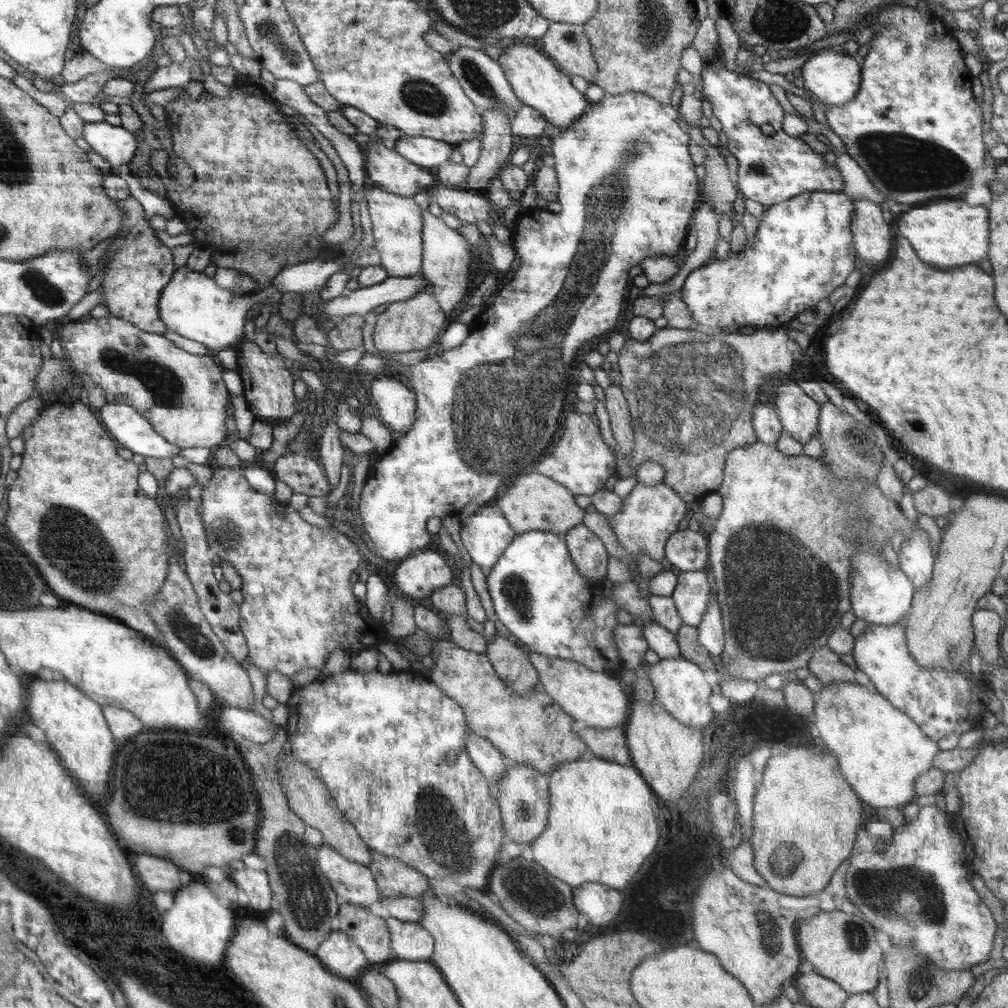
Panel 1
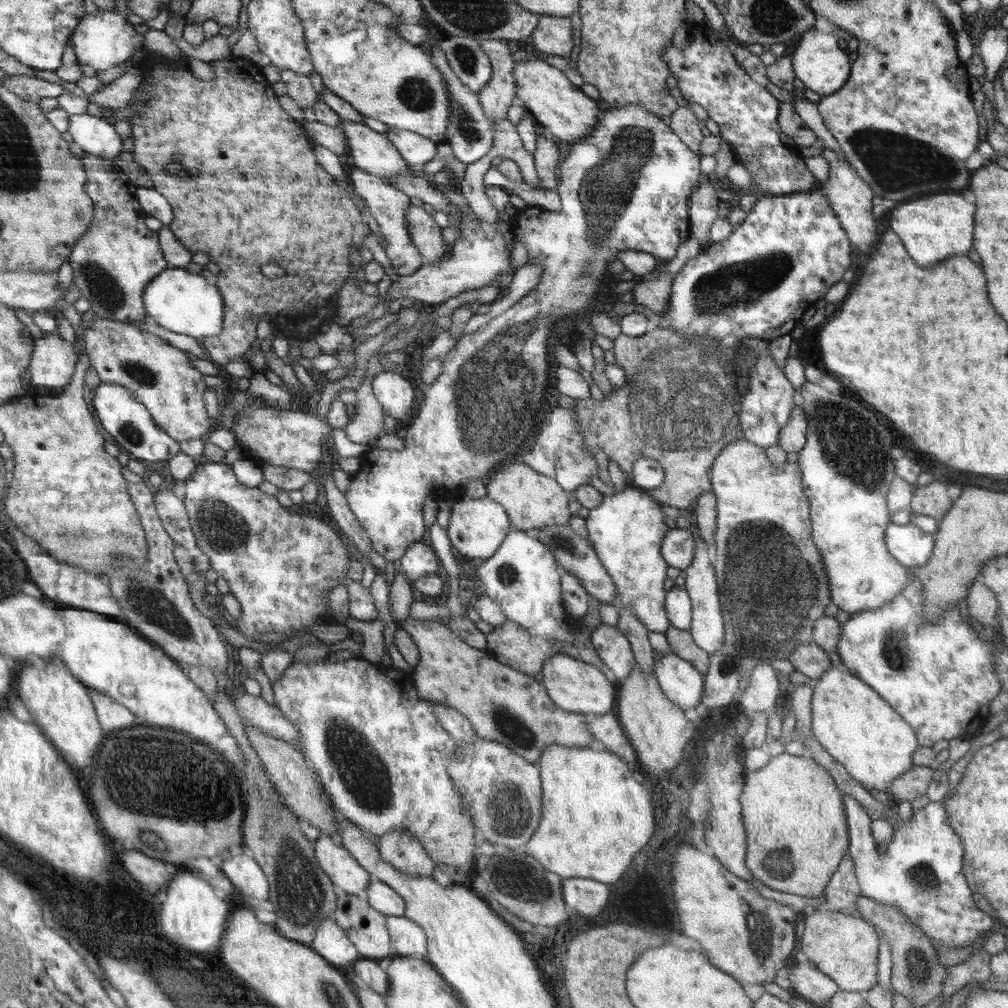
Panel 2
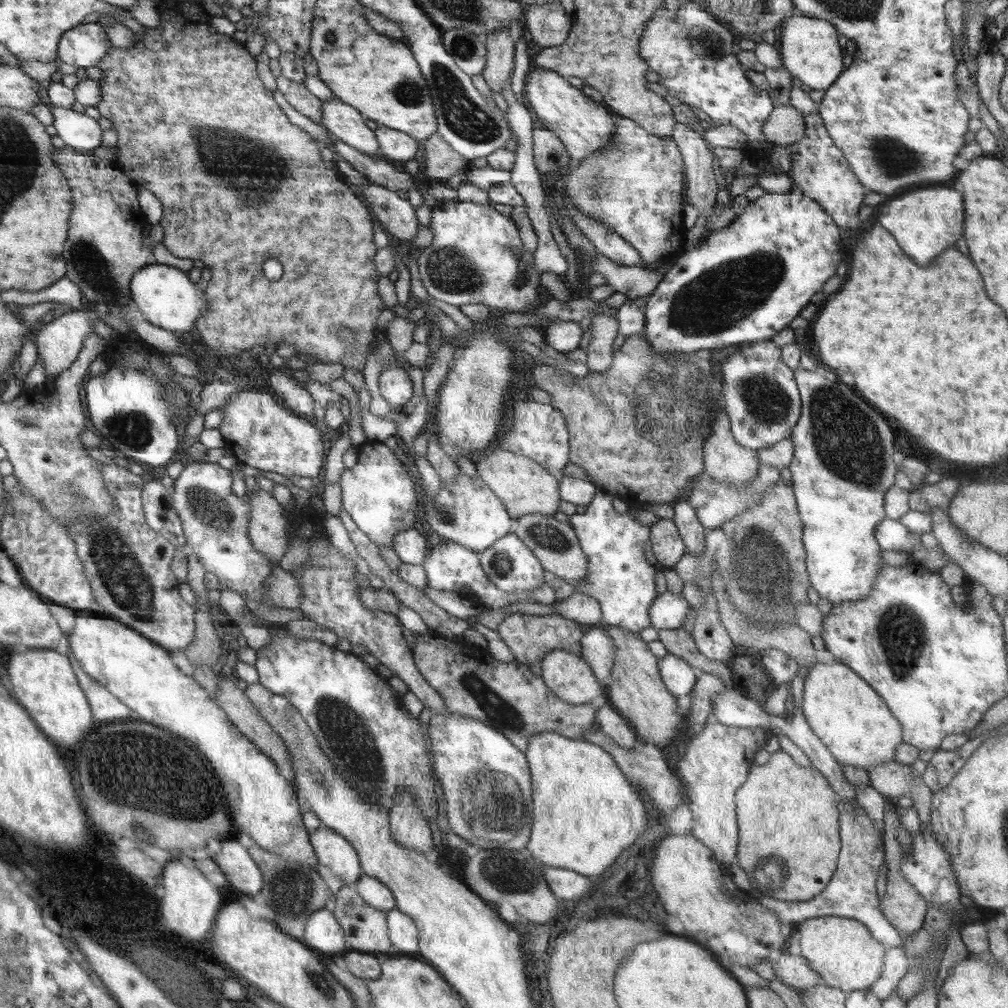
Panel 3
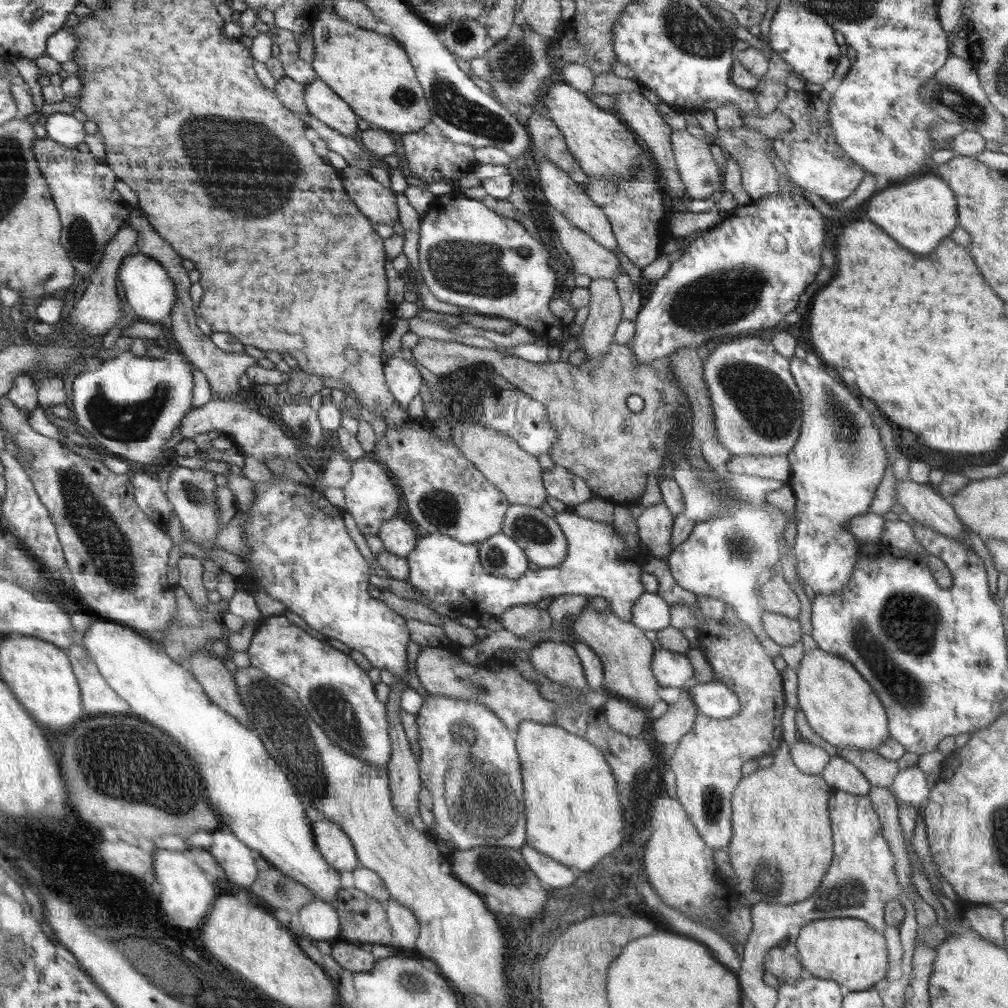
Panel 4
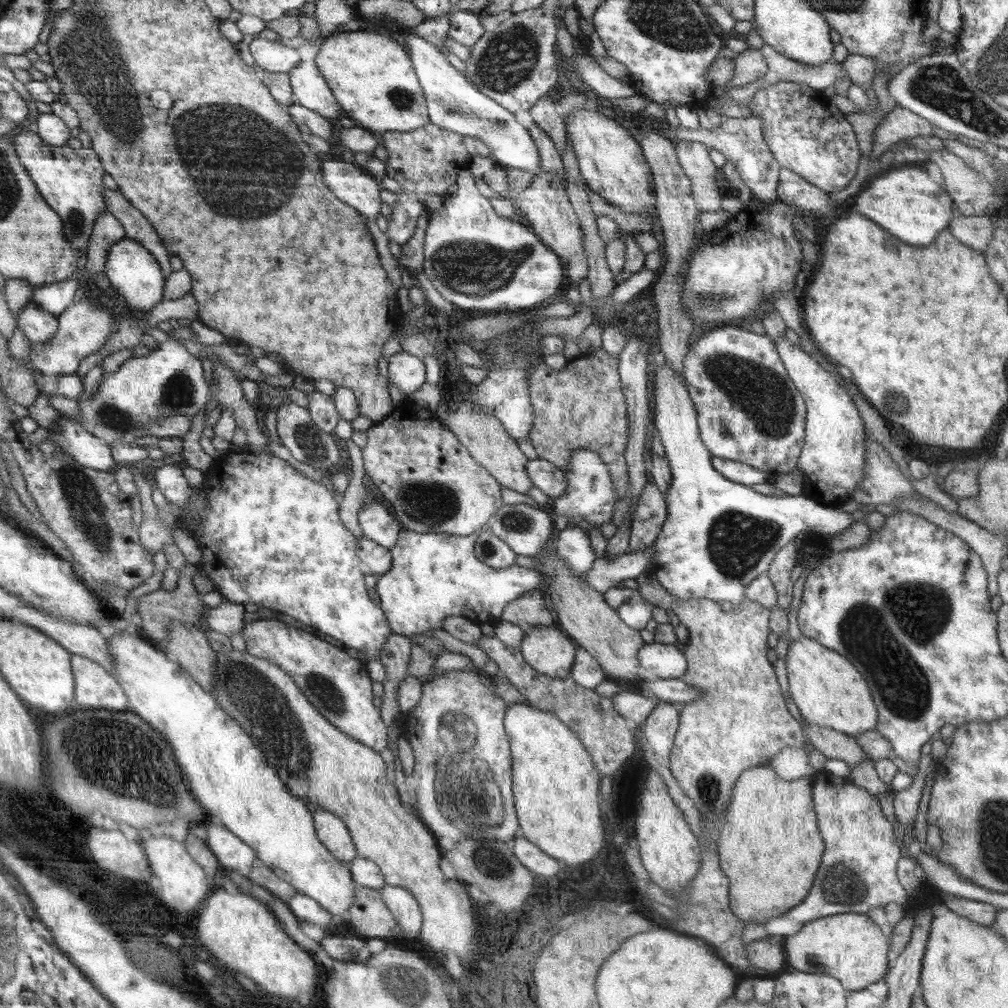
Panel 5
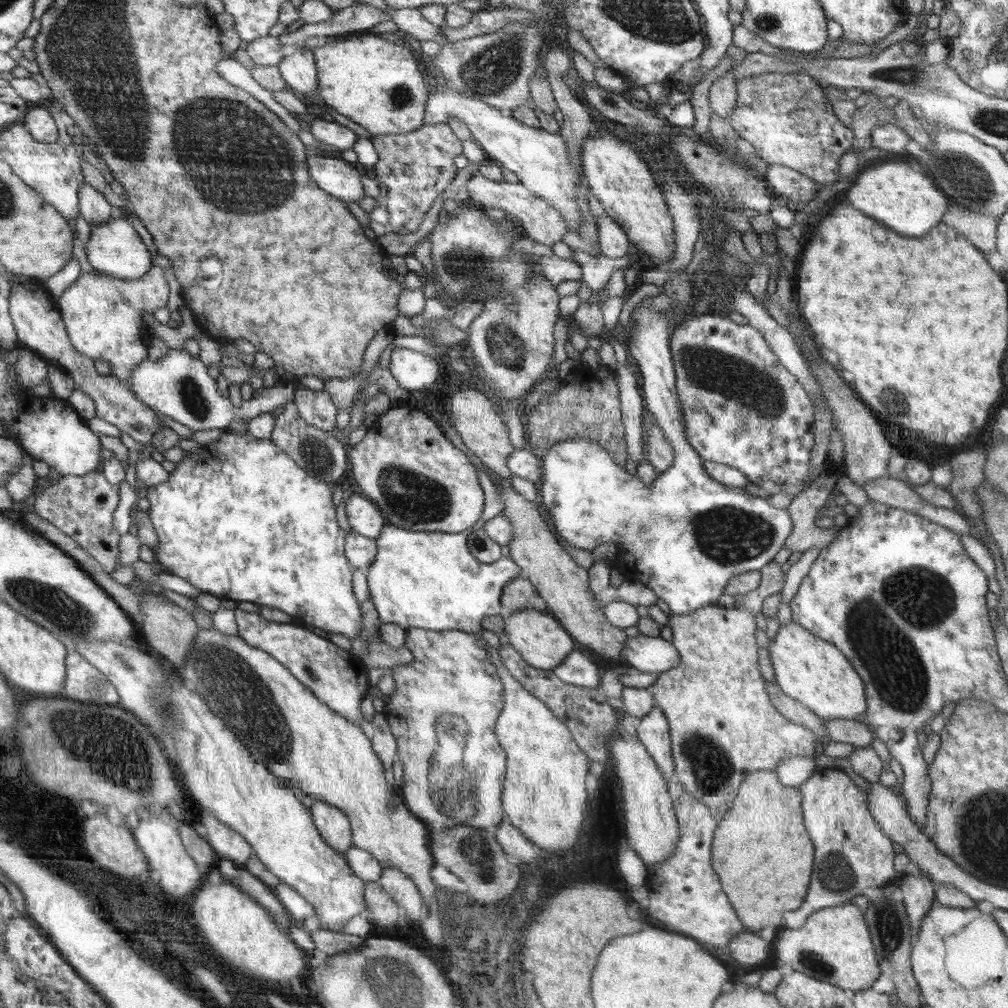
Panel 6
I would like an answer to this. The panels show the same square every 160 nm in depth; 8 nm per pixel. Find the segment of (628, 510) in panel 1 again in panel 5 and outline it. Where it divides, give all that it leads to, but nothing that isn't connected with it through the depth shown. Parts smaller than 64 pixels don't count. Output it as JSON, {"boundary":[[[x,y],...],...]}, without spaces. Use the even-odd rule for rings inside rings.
{"boundary":[[[488,524],[469,535],[448,535],[447,533],[419,533],[402,529],[397,536],[396,544],[389,549],[392,566],[384,574],[379,575],[376,592],[380,597],[381,608],[388,617],[389,627],[394,633],[407,637],[434,630],[443,629],[443,620],[447,616],[463,616],[476,624],[501,620],[505,607],[522,597],[526,592],[544,592],[545,575],[536,569],[528,569],[514,563],[503,569],[492,568],[476,555],[476,542],[479,534],[489,530]],[[569,525],[562,531],[556,531],[558,554],[569,569],[584,579],[596,562],[594,551],[590,546],[589,533],[584,526]]]}

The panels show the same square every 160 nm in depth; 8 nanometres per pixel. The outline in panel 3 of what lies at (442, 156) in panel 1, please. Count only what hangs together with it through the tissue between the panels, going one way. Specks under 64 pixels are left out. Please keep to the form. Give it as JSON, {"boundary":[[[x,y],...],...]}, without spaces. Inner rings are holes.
{"boundary":[[[378,125],[374,130],[381,156],[388,161],[406,162],[416,158],[418,142],[409,133]]]}

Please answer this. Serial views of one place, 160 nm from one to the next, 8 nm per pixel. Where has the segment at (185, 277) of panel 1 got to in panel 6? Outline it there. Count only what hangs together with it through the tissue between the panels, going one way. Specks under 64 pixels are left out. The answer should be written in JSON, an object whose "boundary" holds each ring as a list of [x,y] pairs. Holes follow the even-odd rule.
{"boundary":[[[112,217],[105,223],[91,228],[88,242],[85,243],[86,258],[96,272],[112,275],[119,279],[141,279],[152,268],[150,252],[132,223],[126,217]]]}

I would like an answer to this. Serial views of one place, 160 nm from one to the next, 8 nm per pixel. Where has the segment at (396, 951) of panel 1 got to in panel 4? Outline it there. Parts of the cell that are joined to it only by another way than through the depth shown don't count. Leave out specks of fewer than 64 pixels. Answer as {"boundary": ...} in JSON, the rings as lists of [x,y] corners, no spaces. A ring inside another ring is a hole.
{"boundary":[[[392,898],[384,902],[383,907],[392,927],[392,946],[414,948],[420,933],[420,925],[416,915],[407,906]]]}

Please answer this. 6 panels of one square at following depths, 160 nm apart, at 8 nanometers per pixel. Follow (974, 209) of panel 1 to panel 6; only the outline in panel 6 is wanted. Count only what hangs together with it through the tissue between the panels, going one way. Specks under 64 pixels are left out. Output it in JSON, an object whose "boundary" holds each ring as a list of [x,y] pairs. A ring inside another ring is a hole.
{"boundary":[[[906,162],[863,163],[846,192],[846,200],[866,216],[874,216],[874,220],[904,236],[928,234],[952,204],[928,174],[914,172]]]}

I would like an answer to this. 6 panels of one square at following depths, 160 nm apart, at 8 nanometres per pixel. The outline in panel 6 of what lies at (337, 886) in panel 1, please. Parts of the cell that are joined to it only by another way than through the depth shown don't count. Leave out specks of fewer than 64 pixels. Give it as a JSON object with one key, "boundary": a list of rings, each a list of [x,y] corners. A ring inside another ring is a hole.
{"boundary":[[[316,799],[311,806],[314,824],[324,839],[338,852],[344,854],[354,845],[353,829],[342,809]]]}

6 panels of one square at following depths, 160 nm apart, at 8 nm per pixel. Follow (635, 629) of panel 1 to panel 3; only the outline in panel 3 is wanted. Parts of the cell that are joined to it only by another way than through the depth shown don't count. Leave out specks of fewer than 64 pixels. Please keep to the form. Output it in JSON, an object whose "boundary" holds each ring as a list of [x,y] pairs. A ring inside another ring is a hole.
{"boundary":[[[604,626],[588,627],[588,632],[581,638],[580,656],[587,661],[602,684],[611,682],[610,675],[615,661],[615,646],[607,635]]]}

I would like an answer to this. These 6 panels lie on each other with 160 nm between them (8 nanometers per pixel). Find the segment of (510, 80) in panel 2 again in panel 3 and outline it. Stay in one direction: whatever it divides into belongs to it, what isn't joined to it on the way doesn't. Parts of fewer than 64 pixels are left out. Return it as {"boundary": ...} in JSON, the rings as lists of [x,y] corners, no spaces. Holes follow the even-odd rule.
{"boundary":[[[502,27],[483,37],[487,48],[487,61],[481,75],[491,90],[500,93],[502,87],[510,83],[515,65],[516,44],[512,40],[512,30],[510,27]]]}

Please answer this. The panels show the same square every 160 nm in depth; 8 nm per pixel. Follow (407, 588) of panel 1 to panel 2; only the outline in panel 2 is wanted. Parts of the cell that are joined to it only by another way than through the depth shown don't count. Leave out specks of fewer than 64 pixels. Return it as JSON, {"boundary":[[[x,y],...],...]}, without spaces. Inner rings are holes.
{"boundary":[[[418,541],[412,544],[398,561],[411,582],[427,574],[438,574],[438,559],[432,546],[426,546],[422,541]]]}

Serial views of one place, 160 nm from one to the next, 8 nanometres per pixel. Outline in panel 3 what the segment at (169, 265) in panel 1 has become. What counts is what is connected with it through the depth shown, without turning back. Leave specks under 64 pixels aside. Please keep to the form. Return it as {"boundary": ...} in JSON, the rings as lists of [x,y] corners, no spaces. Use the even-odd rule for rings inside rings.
{"boundary":[[[64,147],[53,154],[53,160],[71,188],[68,236],[62,251],[67,277],[78,285],[89,304],[124,308],[128,306],[125,296],[132,296],[130,284],[134,274],[154,262],[152,240],[142,238],[146,216],[136,200],[138,190],[124,171],[114,170],[104,158],[94,154]]]}

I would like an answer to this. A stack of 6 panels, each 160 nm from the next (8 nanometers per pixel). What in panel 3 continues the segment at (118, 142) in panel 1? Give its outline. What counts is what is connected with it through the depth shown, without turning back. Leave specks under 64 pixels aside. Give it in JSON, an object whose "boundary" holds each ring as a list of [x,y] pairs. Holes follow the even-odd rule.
{"boundary":[[[51,105],[51,109],[56,134],[64,140],[66,147],[86,152],[86,150],[100,146],[102,128],[94,118],[86,114],[78,114],[72,109],[53,105]]]}

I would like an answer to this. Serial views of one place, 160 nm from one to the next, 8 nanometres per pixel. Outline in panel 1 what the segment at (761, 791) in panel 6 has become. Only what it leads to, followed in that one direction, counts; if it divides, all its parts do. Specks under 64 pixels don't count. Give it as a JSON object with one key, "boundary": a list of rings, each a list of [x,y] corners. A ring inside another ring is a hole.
{"boundary":[[[790,744],[789,751],[772,755],[768,759],[765,769],[763,770],[761,784],[758,786],[758,792],[756,792],[755,795],[753,801],[754,816],[752,816],[752,836],[749,838],[755,857],[755,861],[753,862],[754,868],[767,882],[766,886],[772,888],[772,890],[788,896],[803,897],[810,901],[814,895],[826,888],[837,868],[856,852],[856,832],[862,828],[861,818],[863,809],[860,798],[851,790],[851,786],[840,772],[838,759],[832,751],[818,746],[814,747],[814,745],[799,745],[797,747],[794,744]]]}

